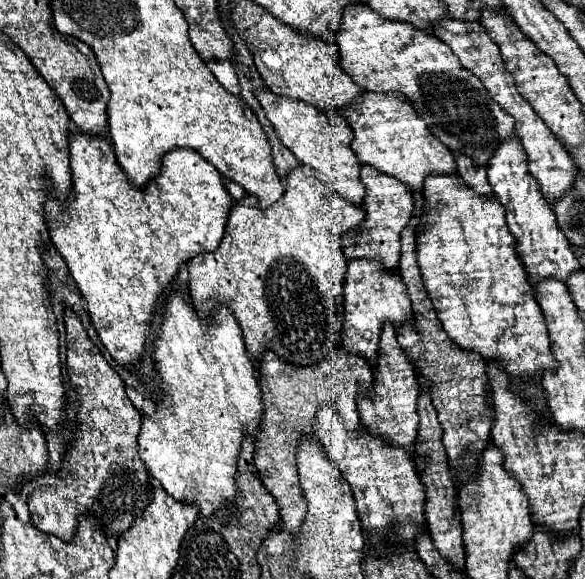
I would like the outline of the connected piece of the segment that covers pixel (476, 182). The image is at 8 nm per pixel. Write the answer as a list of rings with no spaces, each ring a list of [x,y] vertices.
[[[457,156],[457,170],[459,170],[459,176],[463,178],[463,182],[477,194],[483,194],[487,196],[489,200],[493,198],[493,190],[491,190],[491,184],[487,180],[487,168],[479,168],[477,164],[471,164],[471,160],[467,160],[465,156]]]

